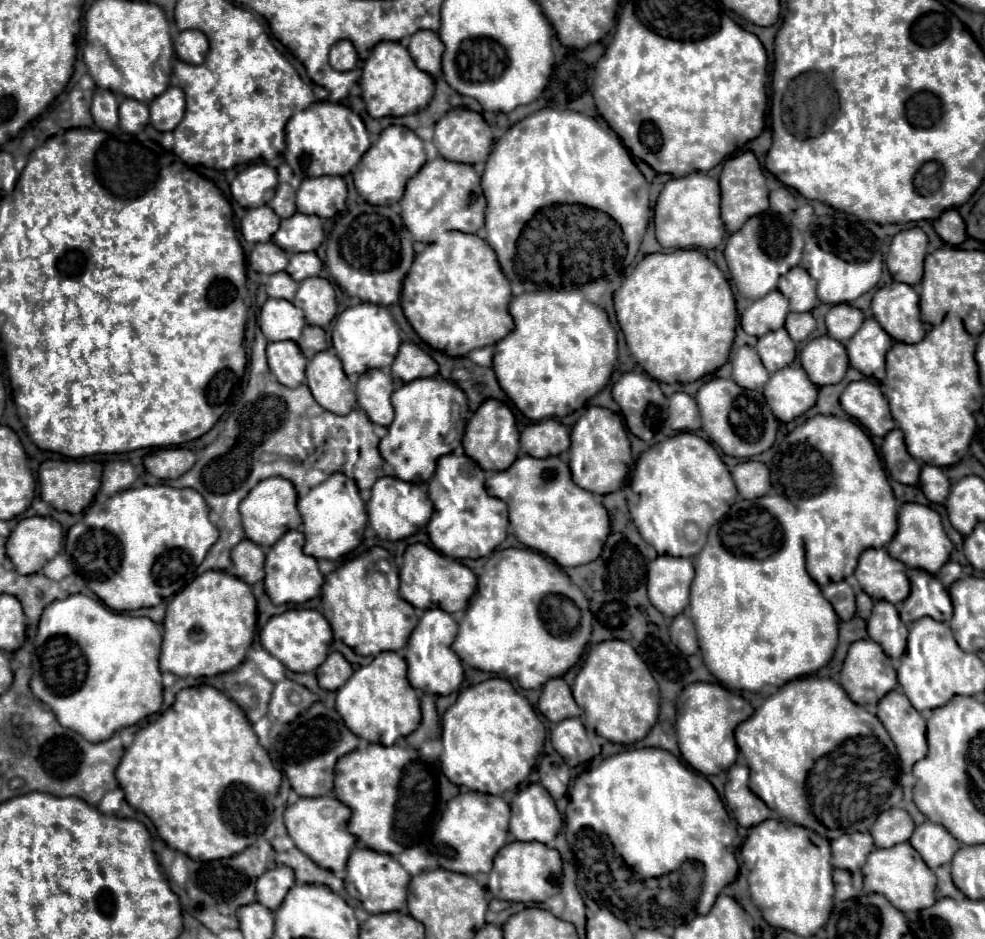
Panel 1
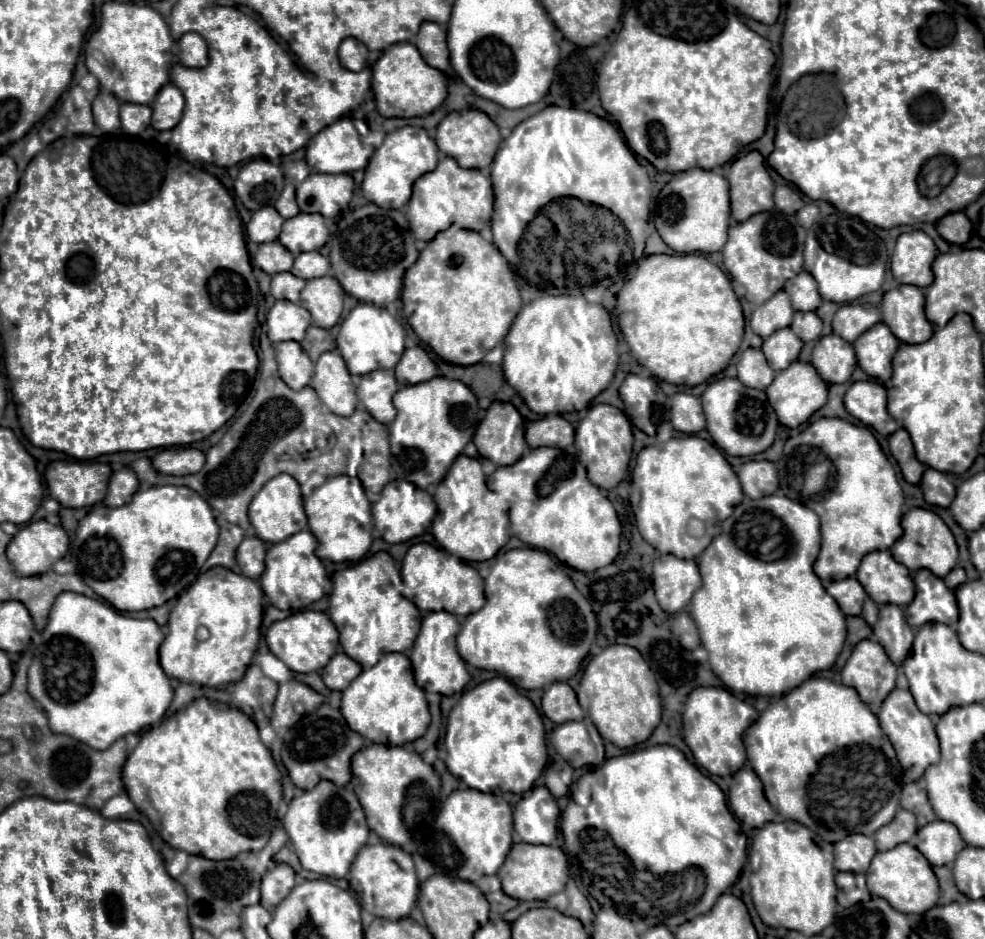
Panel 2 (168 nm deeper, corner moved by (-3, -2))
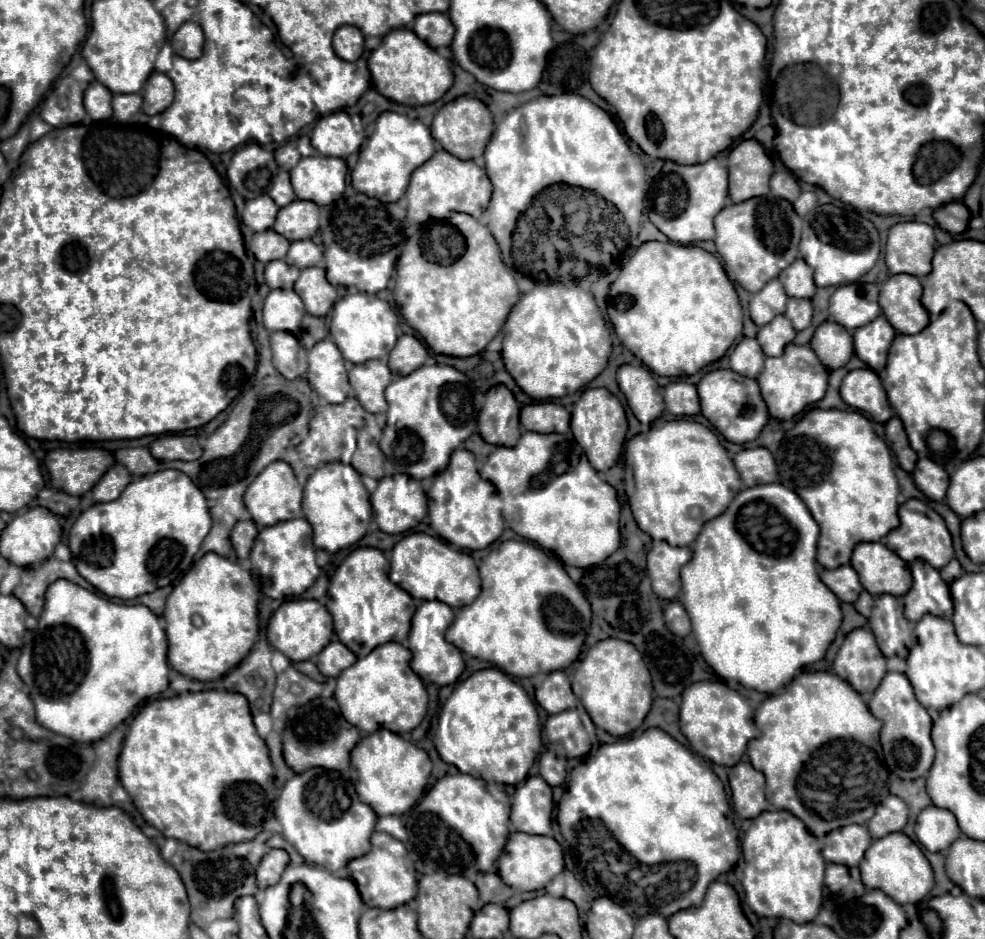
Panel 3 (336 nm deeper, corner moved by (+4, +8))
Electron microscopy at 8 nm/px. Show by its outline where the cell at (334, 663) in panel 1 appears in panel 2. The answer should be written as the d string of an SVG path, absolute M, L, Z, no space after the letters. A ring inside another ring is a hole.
M343 652L335 654L331 662L321 670L321 678L329 690L345 690L359 674L361 666Z

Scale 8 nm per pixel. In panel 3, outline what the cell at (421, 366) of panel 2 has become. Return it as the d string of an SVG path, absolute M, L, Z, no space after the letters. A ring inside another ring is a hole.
M400 336L394 350L390 352L390 360L388 366L392 370L392 374L398 376L406 376L410 372L414 372L416 368L424 366L428 358L428 350L422 346L422 342L416 336Z

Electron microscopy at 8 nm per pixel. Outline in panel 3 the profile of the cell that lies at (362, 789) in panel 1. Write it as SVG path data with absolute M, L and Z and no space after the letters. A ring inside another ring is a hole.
M380 728L374 734L362 738L360 744L356 744L356 748L352 750L350 762L358 772L356 792L360 792L360 800L364 800L380 818L400 816L414 808L424 796L432 770L432 762L422 748L414 746L412 742L400 738L386 728Z

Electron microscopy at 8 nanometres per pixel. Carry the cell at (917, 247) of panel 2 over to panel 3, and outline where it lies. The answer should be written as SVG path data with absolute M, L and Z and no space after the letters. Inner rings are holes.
M898 222L890 228L886 242L886 266L890 274L926 276L934 254L932 226L922 222Z

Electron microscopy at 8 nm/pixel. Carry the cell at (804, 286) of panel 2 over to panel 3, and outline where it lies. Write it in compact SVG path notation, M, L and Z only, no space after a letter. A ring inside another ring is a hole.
M798 258L784 272L780 272L778 280L784 284L786 294L792 298L812 298L816 292L816 284L812 280L812 268Z

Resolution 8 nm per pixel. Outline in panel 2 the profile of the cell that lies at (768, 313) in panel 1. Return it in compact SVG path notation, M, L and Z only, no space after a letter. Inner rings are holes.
M781 290L771 300L761 304L759 308L755 308L755 312L751 316L751 328L761 338L767 338L775 330L787 328L791 324L791 318L793 318L793 308L791 308L789 296Z

